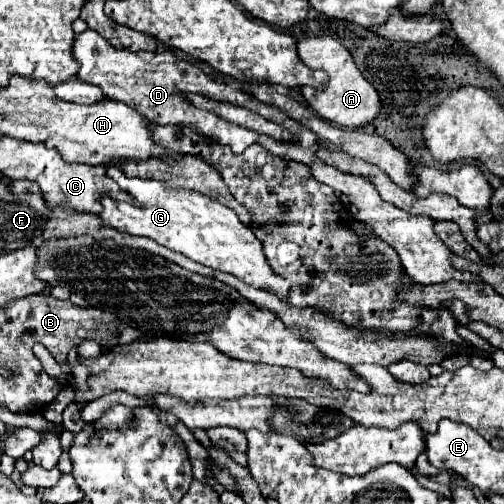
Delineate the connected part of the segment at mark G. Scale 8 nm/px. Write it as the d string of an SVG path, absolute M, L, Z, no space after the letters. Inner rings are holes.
M116 166L108 168L108 176L124 190L128 190L140 206L118 202L112 198L102 198L102 222L106 226L112 226L116 230L146 236L156 240L160 246L166 246L174 252L180 252L188 256L190 260L210 266L214 270L226 272L236 276L238 280L258 288L276 294L282 302L286 302L286 296L290 292L288 280L280 278L268 264L260 240L254 236L252 228L242 224L234 210L222 206L220 202L214 202L212 198L206 198L204 194L190 194L190 190L166 190L166 186L160 186L160 182L154 180L138 180L128 178L118 170Z

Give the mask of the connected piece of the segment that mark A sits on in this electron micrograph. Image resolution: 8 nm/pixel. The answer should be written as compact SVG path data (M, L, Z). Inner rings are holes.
M318 36L318 38L304 38L298 42L298 54L302 62L312 70L324 70L328 74L328 88L326 90L314 90L314 88L302 88L304 98L314 108L314 112L344 128L360 128L366 124L372 124L378 112L382 110L382 102L378 98L378 92L362 78L360 70L354 66L354 60L350 58L350 52L334 38L330 36Z

